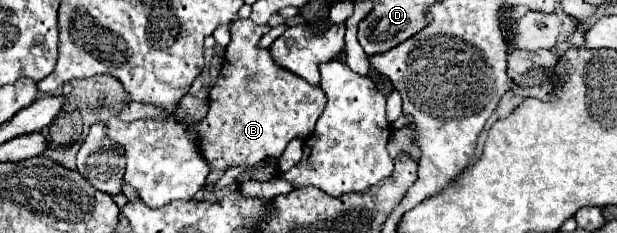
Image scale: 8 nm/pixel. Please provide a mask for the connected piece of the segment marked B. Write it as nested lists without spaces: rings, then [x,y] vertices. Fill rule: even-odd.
[[[239,18],[229,24],[231,42],[225,52],[225,62],[215,86],[209,92],[209,112],[197,124],[201,152],[215,170],[223,170],[233,164],[257,164],[265,158],[279,158],[293,138],[307,138],[313,132],[313,126],[325,108],[327,98],[319,86],[313,86],[301,76],[283,70],[283,66],[277,66],[277,62],[273,62],[269,48],[259,46],[261,36],[267,34],[269,30],[271,30],[269,24],[259,26],[249,18],[245,20]]]

